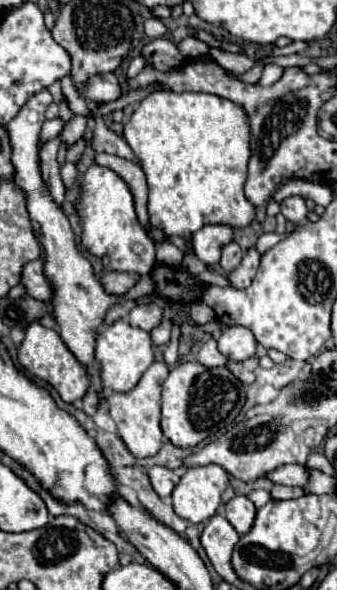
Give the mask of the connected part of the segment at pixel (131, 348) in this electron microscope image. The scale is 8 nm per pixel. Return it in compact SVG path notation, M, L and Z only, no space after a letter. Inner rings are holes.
M120 319L112 325L104 325L98 333L96 343L96 363L100 367L102 385L112 391L130 391L140 381L142 373L154 363L154 351L152 351L152 339L150 333L144 329L132 327L126 319Z

